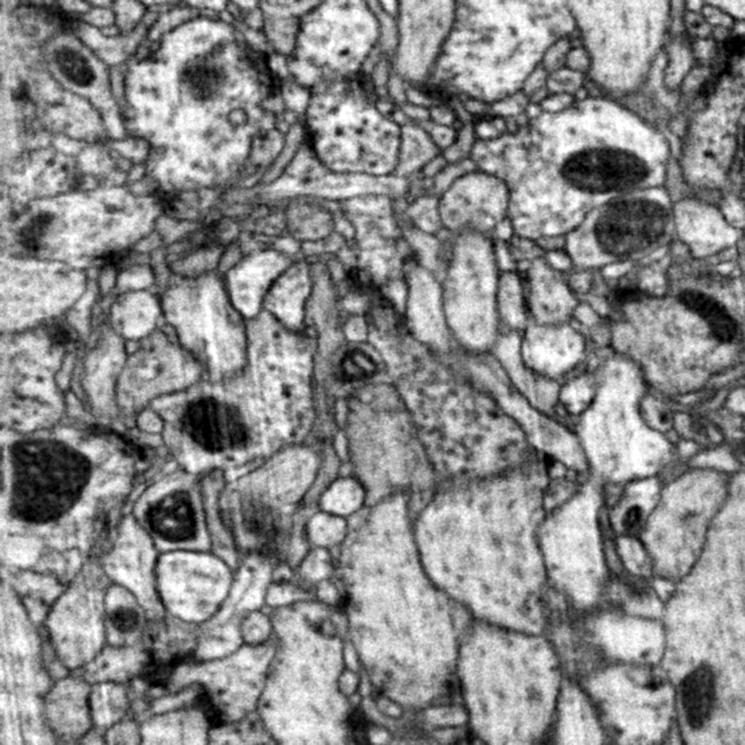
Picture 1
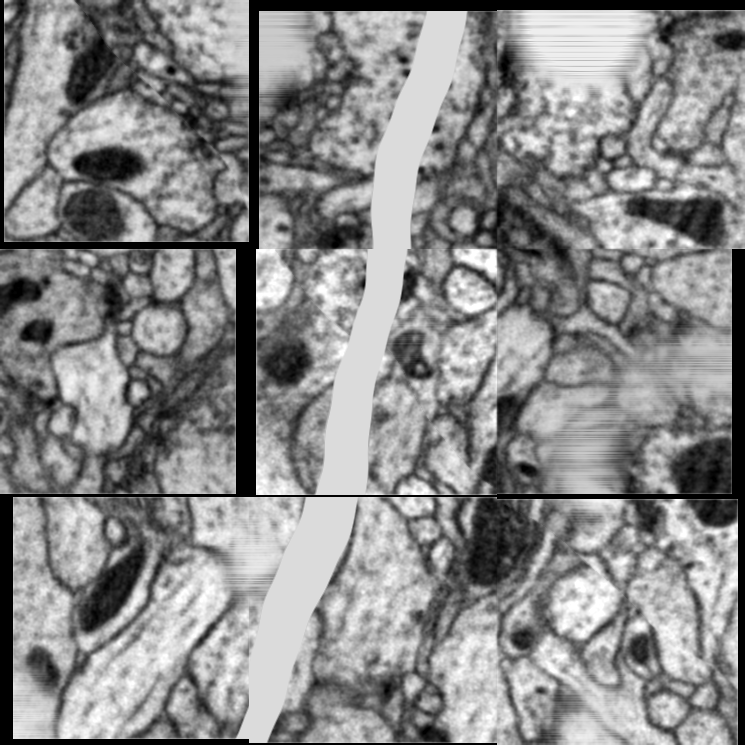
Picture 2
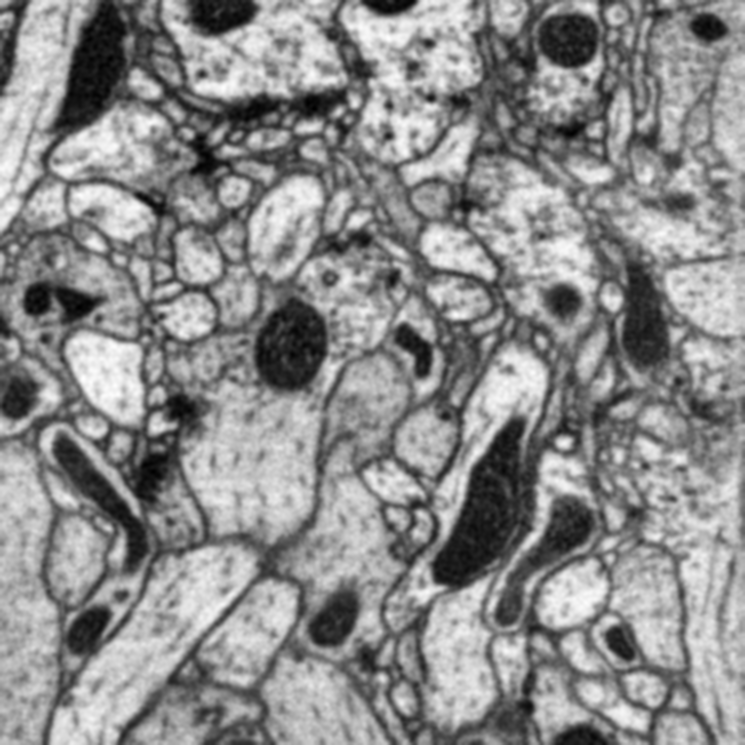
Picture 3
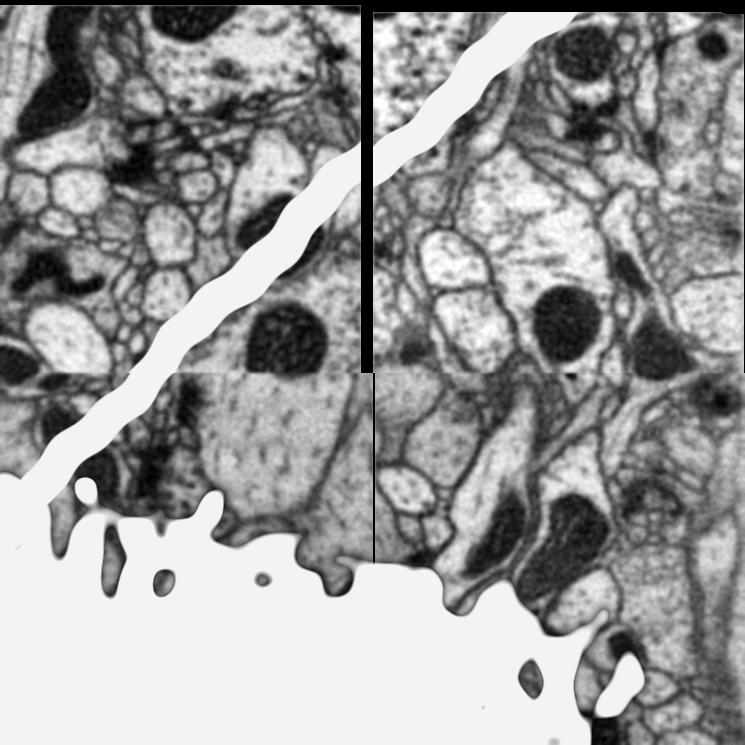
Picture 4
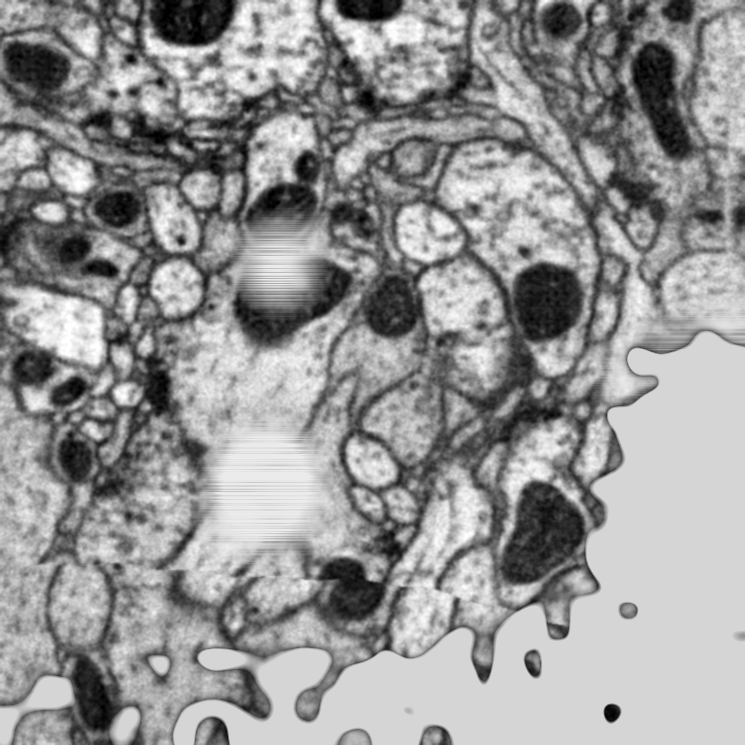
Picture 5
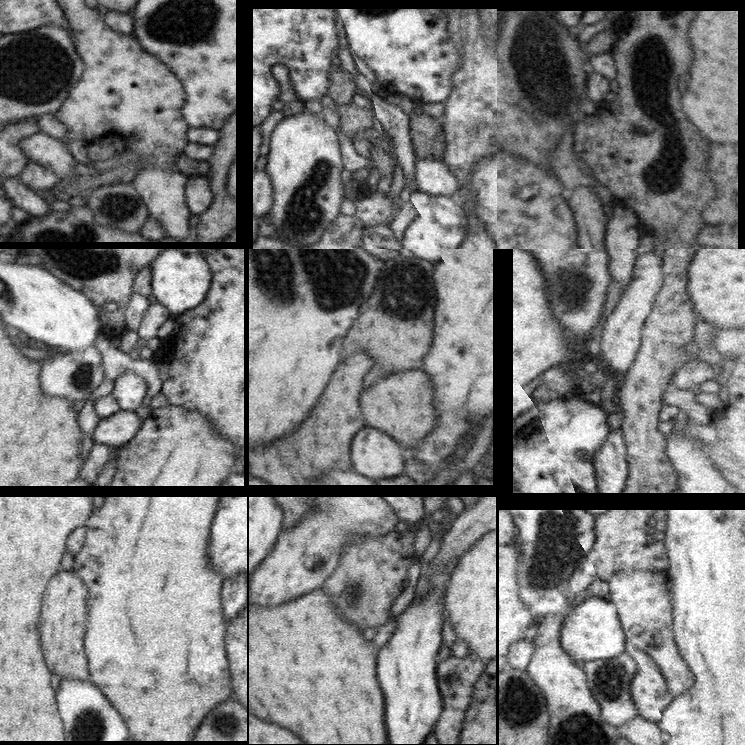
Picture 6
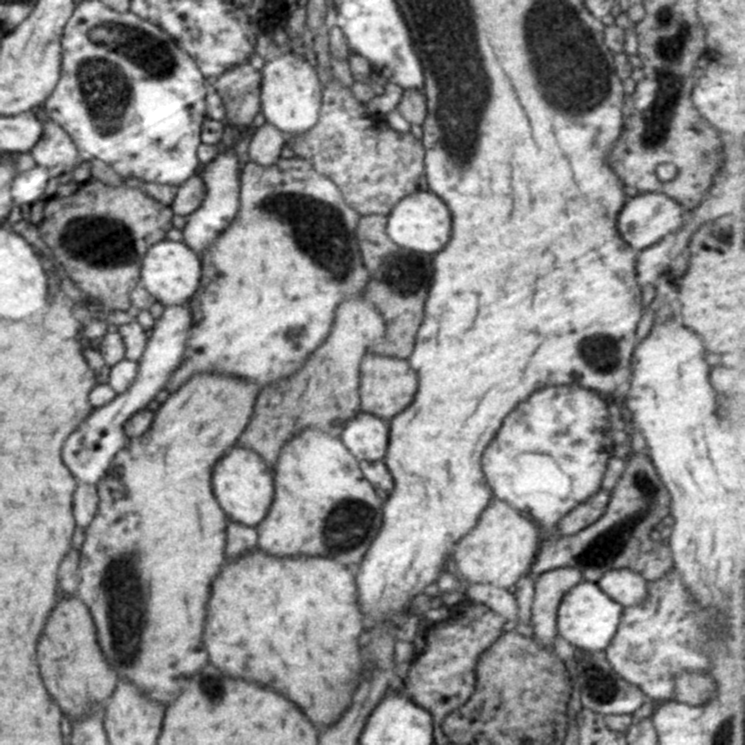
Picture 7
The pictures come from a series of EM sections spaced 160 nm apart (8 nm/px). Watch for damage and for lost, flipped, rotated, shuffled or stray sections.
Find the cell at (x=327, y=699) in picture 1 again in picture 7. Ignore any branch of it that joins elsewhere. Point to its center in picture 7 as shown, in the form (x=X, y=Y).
(x=501, y=546)

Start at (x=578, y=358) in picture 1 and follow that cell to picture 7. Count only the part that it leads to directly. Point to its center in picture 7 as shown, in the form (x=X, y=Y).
(x=170, y=272)

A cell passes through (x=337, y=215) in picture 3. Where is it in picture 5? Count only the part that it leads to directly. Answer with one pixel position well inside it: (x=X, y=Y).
(x=370, y=137)

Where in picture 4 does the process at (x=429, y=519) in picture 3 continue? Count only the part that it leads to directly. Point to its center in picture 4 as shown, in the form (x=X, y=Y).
(x=437, y=532)

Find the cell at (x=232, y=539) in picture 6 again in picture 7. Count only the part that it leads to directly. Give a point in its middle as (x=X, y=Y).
(x=242, y=484)

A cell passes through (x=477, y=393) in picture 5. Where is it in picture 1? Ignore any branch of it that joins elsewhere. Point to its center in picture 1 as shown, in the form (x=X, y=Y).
(x=286, y=300)

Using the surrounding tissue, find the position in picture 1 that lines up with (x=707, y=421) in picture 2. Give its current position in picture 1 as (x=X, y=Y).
(x=44, y=424)

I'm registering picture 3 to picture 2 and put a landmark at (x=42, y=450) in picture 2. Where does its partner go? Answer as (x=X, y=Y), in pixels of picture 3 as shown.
(x=64, y=450)

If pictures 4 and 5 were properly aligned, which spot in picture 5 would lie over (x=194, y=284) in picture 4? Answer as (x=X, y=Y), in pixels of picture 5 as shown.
(x=208, y=290)

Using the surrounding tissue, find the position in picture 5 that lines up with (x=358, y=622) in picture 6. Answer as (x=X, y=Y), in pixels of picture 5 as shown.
(x=365, y=614)

